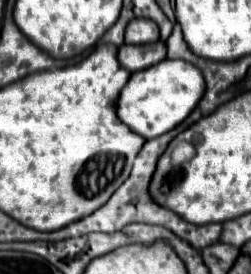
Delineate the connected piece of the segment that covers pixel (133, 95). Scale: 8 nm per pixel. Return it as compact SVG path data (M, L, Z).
M162 60L146 70L134 72L120 92L118 98L118 118L128 124L134 132L144 136L146 140L156 138L172 128L176 128L200 102L204 94L202 72L194 68L194 64L186 60Z

